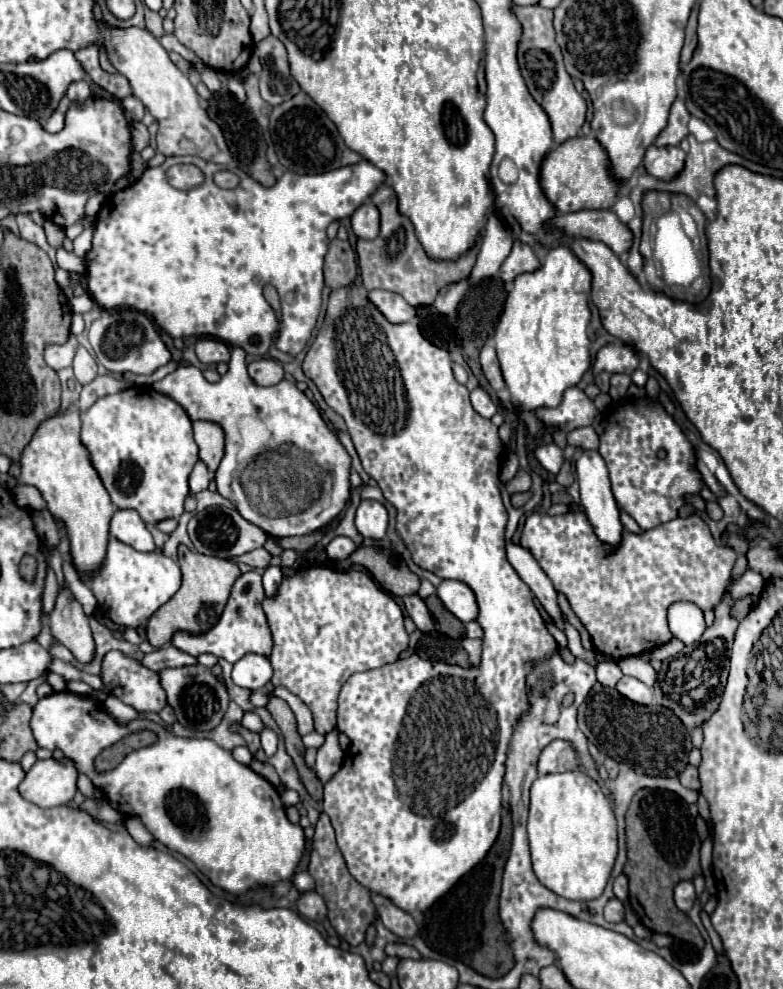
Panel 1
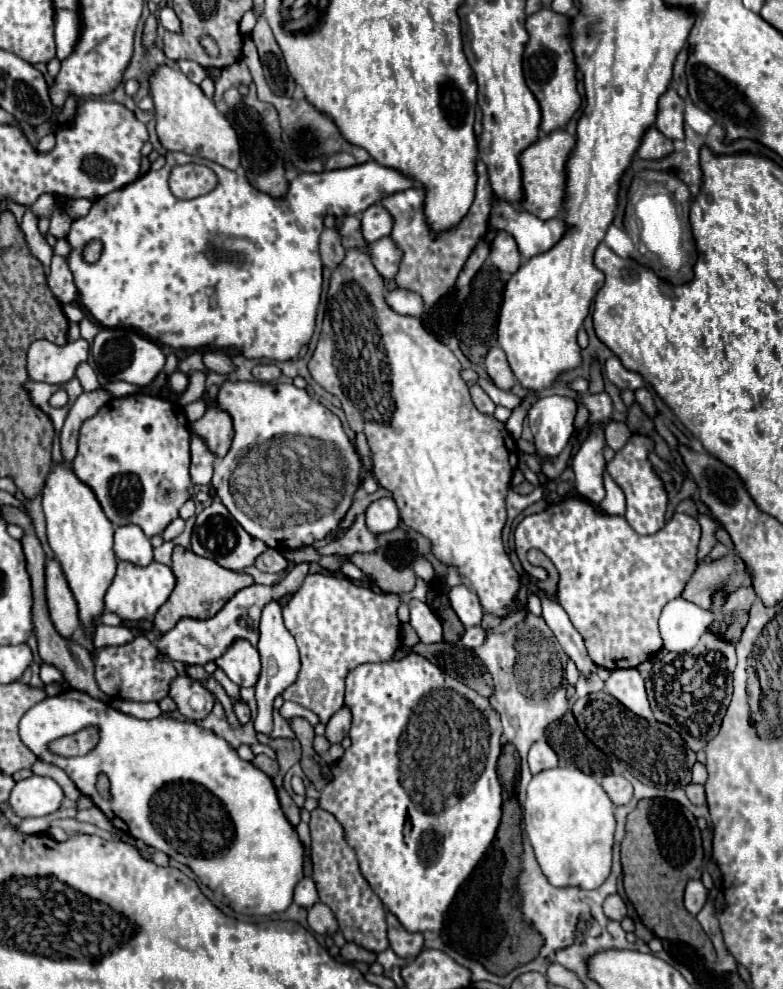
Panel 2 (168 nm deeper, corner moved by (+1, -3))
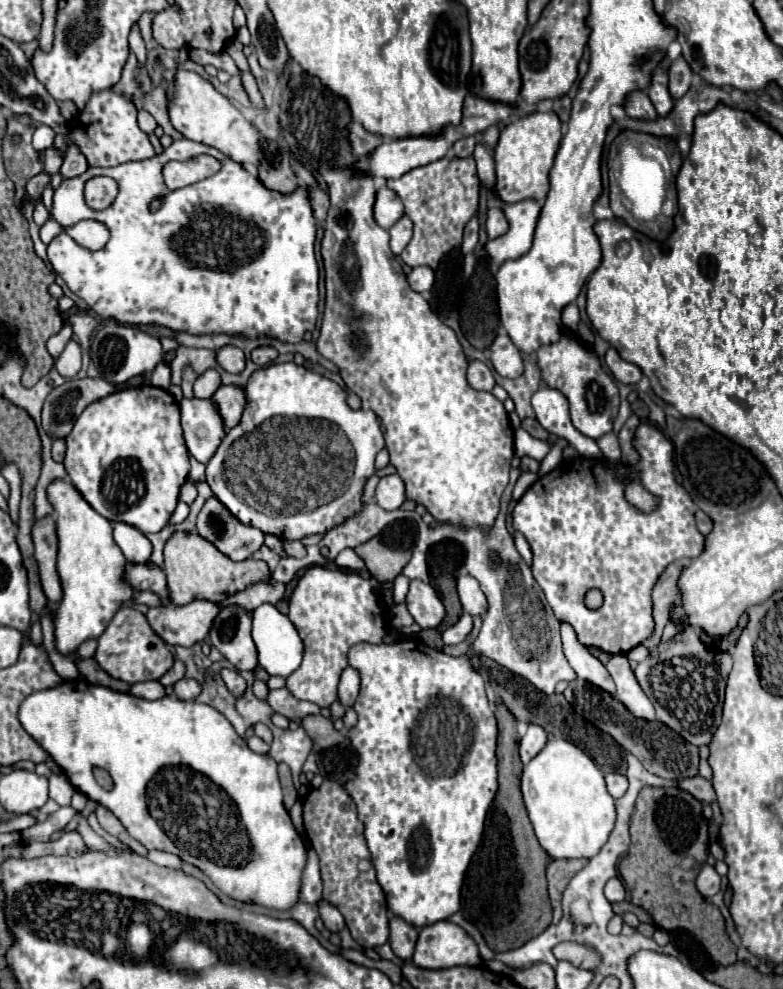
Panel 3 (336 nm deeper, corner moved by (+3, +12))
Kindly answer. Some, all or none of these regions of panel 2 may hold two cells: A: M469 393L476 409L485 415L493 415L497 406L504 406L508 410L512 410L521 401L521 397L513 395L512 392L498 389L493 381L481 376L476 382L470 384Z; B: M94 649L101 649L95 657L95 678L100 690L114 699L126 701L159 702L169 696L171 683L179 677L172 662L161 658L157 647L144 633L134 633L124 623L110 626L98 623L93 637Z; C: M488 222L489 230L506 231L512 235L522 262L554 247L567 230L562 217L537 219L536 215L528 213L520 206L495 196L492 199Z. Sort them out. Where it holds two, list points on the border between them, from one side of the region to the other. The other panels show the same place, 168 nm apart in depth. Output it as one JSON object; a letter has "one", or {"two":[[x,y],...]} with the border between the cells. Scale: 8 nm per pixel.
{"A":{"two":[[474,382],[487,394],[496,406]]},"B":{"two":[[134,633],[132,638],[124,644],[106,645],[101,649]]},"C":"one"}

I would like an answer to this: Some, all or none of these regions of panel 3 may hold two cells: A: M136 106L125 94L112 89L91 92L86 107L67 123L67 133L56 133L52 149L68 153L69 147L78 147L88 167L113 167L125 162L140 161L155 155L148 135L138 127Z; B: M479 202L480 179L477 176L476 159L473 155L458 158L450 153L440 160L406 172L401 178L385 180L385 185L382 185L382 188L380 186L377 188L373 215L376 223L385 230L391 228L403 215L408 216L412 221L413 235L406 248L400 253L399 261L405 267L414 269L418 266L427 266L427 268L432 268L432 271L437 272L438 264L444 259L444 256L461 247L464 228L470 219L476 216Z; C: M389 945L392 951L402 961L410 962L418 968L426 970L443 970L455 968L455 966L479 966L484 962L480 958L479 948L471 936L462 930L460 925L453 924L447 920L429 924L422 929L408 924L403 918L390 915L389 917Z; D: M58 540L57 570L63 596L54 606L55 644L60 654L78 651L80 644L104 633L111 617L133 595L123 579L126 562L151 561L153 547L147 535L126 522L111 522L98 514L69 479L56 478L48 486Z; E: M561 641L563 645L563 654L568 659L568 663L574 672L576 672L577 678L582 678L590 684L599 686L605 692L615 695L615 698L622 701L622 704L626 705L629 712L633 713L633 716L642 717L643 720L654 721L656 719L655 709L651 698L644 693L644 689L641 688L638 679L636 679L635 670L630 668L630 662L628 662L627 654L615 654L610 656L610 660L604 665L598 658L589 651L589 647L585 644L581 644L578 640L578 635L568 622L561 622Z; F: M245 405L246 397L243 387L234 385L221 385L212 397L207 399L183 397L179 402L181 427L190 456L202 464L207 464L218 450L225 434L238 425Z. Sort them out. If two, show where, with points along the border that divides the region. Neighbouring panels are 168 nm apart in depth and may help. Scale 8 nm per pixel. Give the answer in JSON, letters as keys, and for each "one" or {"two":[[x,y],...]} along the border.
{"A":"one","B":{"two":[[385,186],[389,187],[397,195],[404,214]]},"C":{"two":[[419,929],[414,945],[410,961]]},"D":{"two":[[112,522],[112,538],[126,561]]},"E":{"two":[[605,665],[605,669],[613,681],[615,694]]},"F":{"two":[[211,398],[210,400],[214,404],[222,427],[227,432]]}}

